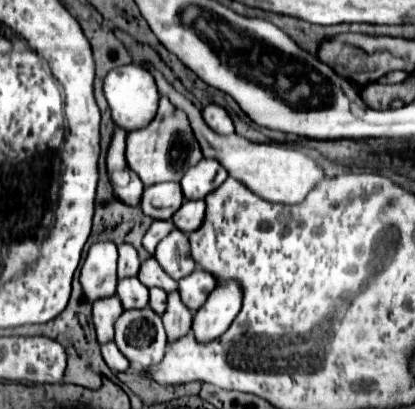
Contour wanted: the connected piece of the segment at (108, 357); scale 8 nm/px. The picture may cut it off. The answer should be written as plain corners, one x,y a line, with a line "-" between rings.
114,341
100,345
100,351
102,351
102,357
104,357
106,365
112,371
126,371
128,369
128,359
118,351
118,347
116,347

